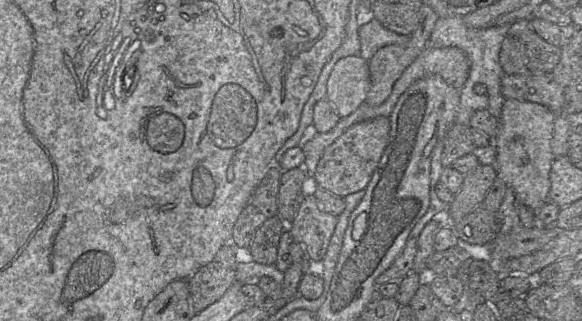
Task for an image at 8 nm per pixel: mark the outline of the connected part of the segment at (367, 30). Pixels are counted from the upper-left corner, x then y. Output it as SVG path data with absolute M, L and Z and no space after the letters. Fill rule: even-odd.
M372 17L359 27L359 56L369 61L382 47L392 44L405 44L409 36L386 29L376 18Z

